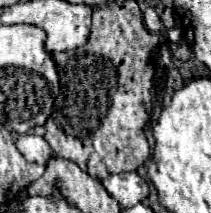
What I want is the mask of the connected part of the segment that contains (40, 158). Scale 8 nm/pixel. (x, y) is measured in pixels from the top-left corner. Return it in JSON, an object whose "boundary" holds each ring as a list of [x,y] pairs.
{"boundary":[[[20,135],[18,141],[16,141],[16,147],[18,151],[32,163],[38,163],[38,165],[46,165],[48,159],[52,157],[52,149],[50,145],[46,143],[44,137],[38,137],[38,135]]]}

